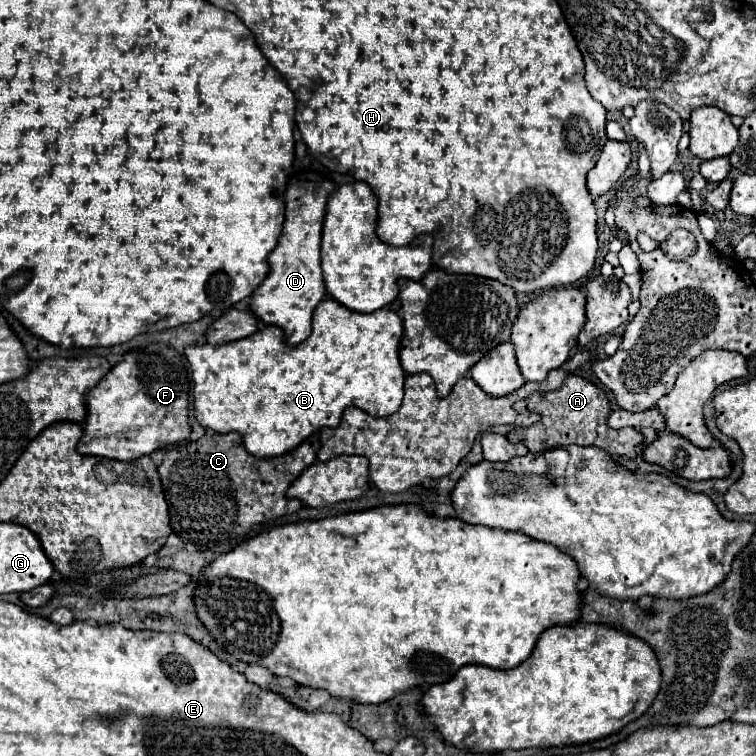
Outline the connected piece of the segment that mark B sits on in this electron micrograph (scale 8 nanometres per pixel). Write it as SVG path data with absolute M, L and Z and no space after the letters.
M324 299L314 311L312 335L296 347L282 343L282 329L262 327L254 335L226 345L192 345L184 355L194 381L196 421L216 433L236 431L242 435L246 451L254 457L278 457L296 449L322 427L336 427L346 407L364 409L374 417L394 413L404 397L404 369L398 361L398 341L402 339L402 321L390 309L356 313L334 299Z

